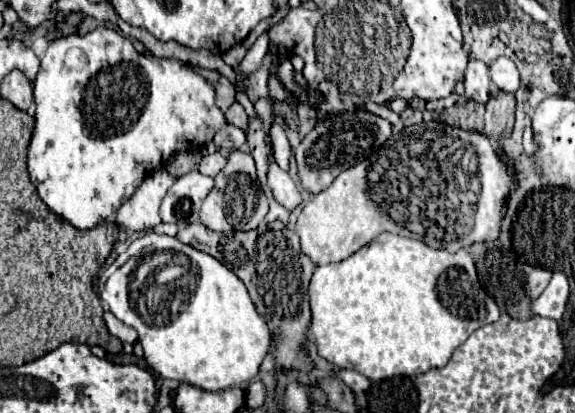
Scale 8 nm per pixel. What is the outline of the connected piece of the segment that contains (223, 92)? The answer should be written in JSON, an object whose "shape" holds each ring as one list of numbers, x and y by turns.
{"shape":[[188,65,188,67,194,69,198,75,202,75,204,79,210,81,210,85,212,85,214,91,216,91,216,105,218,105,222,111,226,111,226,109,236,101,236,97,234,97,234,85,232,85,226,77,222,77,218,71,202,69,202,67,196,67,196,65]]}

